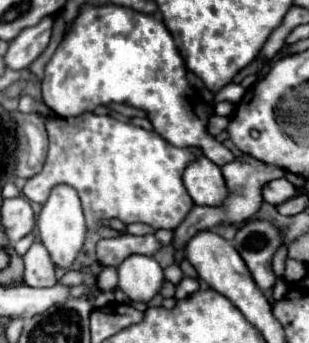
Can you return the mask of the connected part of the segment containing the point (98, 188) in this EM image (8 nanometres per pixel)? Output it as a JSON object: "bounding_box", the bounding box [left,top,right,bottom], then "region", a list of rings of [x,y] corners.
{"bounding_box":[23,113,199,231],"region":[[[85,113],[69,119],[47,117],[47,133],[49,133],[47,161],[41,173],[31,177],[23,187],[25,197],[29,197],[31,201],[45,203],[51,187],[59,183],[67,183],[79,193],[79,199],[83,203],[85,217],[87,217],[87,227],[91,231],[95,231],[101,225],[101,221],[107,221],[111,217],[117,217],[123,223],[147,223],[153,229],[173,231],[191,211],[193,199],[187,195],[187,189],[183,187],[183,171],[185,171],[185,165],[195,155],[199,155],[199,149],[173,147],[155,131],[147,131],[131,123],[115,121],[109,115],[95,115],[95,113]]]}

